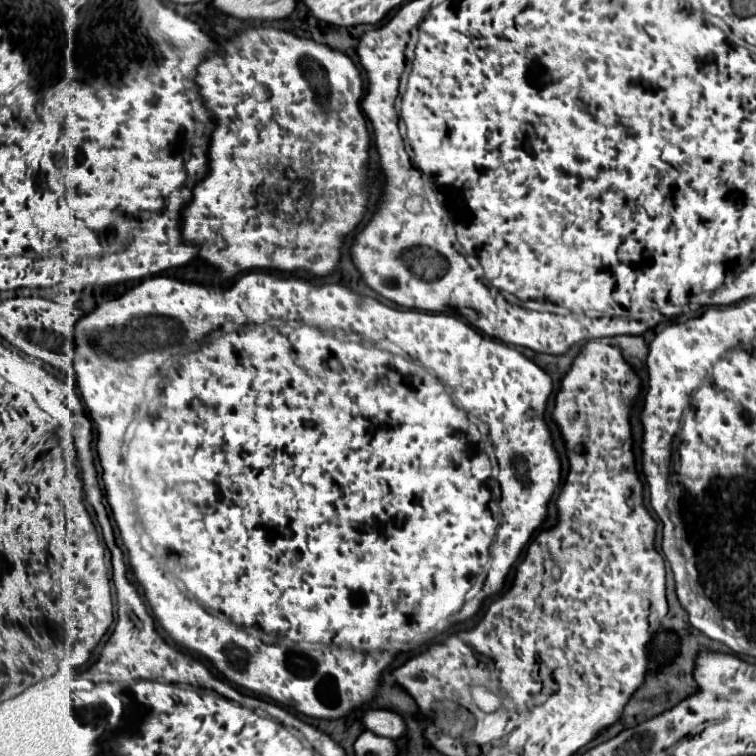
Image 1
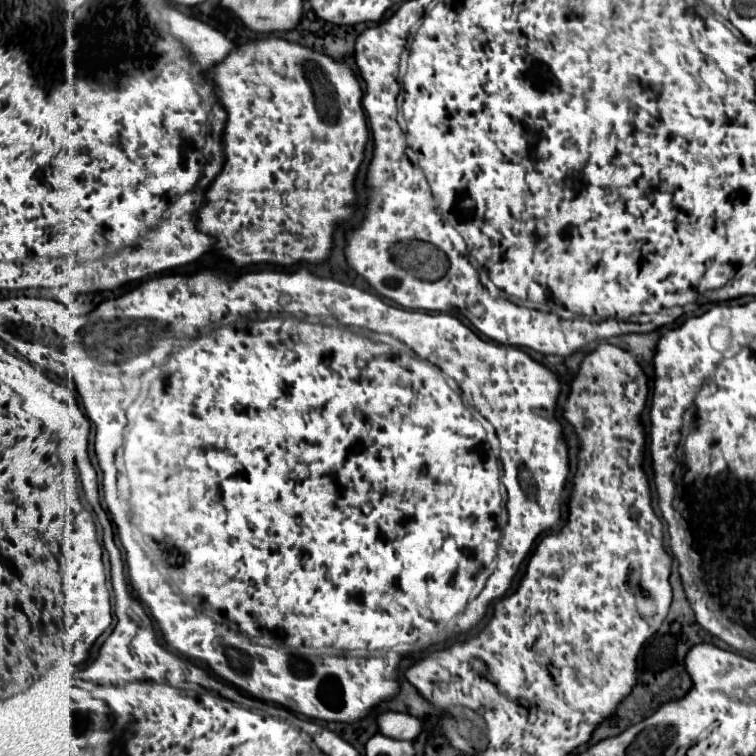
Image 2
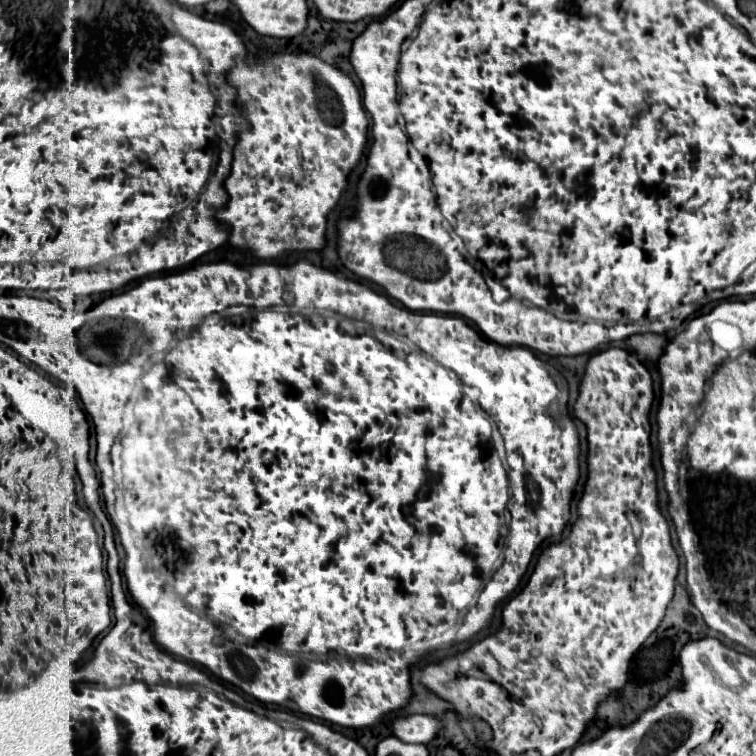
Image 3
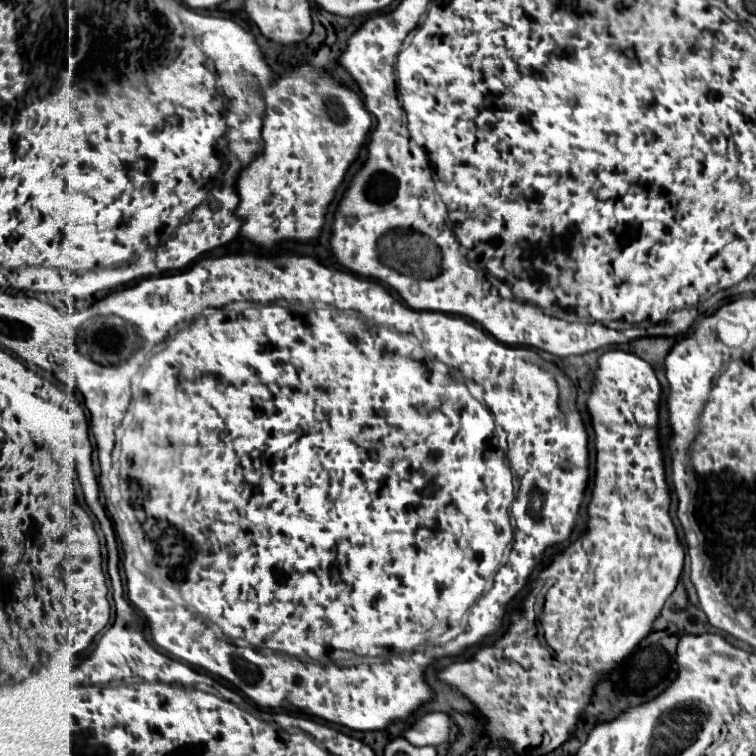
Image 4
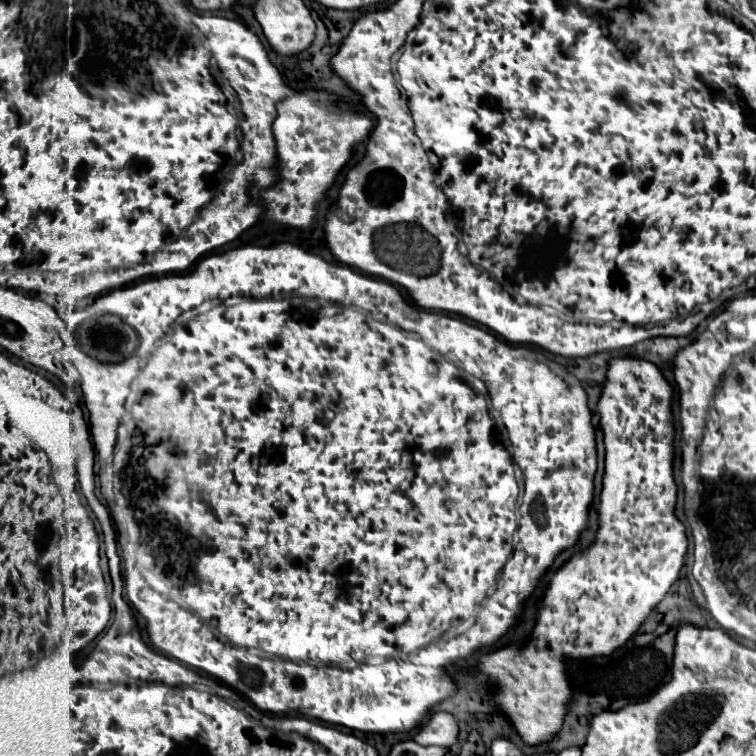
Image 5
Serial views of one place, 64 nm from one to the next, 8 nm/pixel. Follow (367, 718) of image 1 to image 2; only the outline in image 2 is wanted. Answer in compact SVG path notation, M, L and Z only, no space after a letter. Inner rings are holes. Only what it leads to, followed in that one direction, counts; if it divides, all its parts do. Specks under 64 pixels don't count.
M384 710L374 716L378 732L396 740L414 740L422 732L422 722L414 716Z

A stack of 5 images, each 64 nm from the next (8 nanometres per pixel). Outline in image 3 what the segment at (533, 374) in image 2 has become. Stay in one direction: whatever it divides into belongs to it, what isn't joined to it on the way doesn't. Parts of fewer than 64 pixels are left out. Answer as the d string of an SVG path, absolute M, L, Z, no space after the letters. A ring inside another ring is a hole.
M298 260L296 264L292 266L280 266L280 264L266 264L266 262L260 262L260 264L254 264L254 266L248 266L248 268L242 268L242 266L236 266L236 264L230 264L230 262L209 262L197 264L196 268L192 270L183 270L180 272L172 272L170 274L164 274L162 276L152 276L152 278L144 278L136 288L128 290L128 292L122 292L118 296L110 296L106 298L102 304L98 304L92 314L96 318L100 316L136 316L136 320L150 320L150 322L164 322L164 330L192 330L186 334L186 338L182 338L178 342L178 346L174 350L170 350L166 354L166 358L158 364L154 364L150 368L150 372L142 378L142 384L146 388L144 396L136 402L136 420L134 424L130 426L128 434L122 438L122 460L124 460L124 466L122 466L122 472L124 472L124 478L122 478L122 484L124 484L124 498L120 496L120 486L114 482L114 470L112 470L112 462L110 462L110 450L112 450L112 444L116 440L116 436L120 434L120 424L122 424L122 416L124 416L124 404L128 402L128 384L132 384L132 368L136 368L136 364L128 364L128 362L122 362L122 364L114 364L114 366L102 366L102 364L96 364L92 362L81 350L77 341L75 346L70 347L69 341L58 342L58 350L50 352L48 348L48 354L60 354L58 356L58 374L60 372L66 372L66 378L72 378L76 391L86 408L86 412L90 414L92 422L94 422L94 428L96 428L96 442L98 442L98 456L96 456L96 464L100 468L100 474L102 474L102 494L104 494L104 500L106 500L106 510L110 514L110 520L114 522L118 534L120 534L120 542L126 550L126 564L124 564L124 576L126 576L126 586L128 586L128 593L134 602L146 612L146 616L152 620L154 624L154 640L166 648L168 652L188 660L188 662L194 662L194 664L202 664L204 668L208 668L212 674L216 674L216 678L224 680L224 682L230 682L232 686L240 688L242 692L246 692L248 696L256 698L258 702L262 704L274 704L274 706L284 706L292 712L302 712L306 716L312 716L312 718L320 718L320 720L326 720L326 722L332 722L332 724L340 724L340 726L350 726L350 728L364 728L364 726L374 726L378 724L382 718L388 718L388 714L394 714L396 710L404 708L410 698L412 698L412 690L410 690L410 672L408 672L408 666L418 662L422 656L426 656L428 652L434 652L437 650L447 650L454 642L464 642L464 640L470 640L472 636L476 636L482 628L486 628L494 616L494 610L496 606L500 606L520 584L520 578L524 576L524 572L528 570L528 564L530 560L534 558L538 546L542 540L550 538L550 536L560 536L566 522L570 520L570 502L572 502L572 494L574 494L574 486L578 482L578 456L580 456L580 446L578 446L578 432L576 432L576 424L574 424L574 418L570 416L570 410L568 410L568 388L566 388L566 380L546 362L538 360L530 350L526 348L518 348L518 346L500 346L484 336L478 334L478 330L474 330L472 326L468 326L462 318L458 316L444 316L444 314L426 314L426 312L412 312L412 310L406 310L406 308L398 308L396 304L392 304L384 294L378 294L374 292L372 288L364 286L364 284L358 284L358 282L352 282L352 280L344 280L344 278L338 278L336 274L328 272L328 270L322 270L322 268L316 268L314 264L310 264L308 260ZM272 304L304 304L306 308L320 308L320 310L342 310L340 314L348 316L334 316L334 318L326 318L326 316L320 316L320 314L310 314L310 324L308 324L308 316L302 316L302 314L284 314L284 312L276 312L276 310L264 310L264 308L272 308ZM230 306L248 306L248 308L258 308L254 310L256 316L252 318L246 318L244 322L240 324L234 324L234 322L228 322L224 318L220 320L212 320L212 324L208 326L204 322L206 316L210 316L212 312L222 312ZM352 320L362 320L362 322L368 322L372 326L378 326L378 328L384 328L384 330L374 330L368 332L364 326L358 326L356 328L356 322ZM204 322L204 324L202 324ZM202 324L202 326L200 326ZM200 326L200 328L198 328ZM64 342L64 344L63 344ZM67 342L67 343L65 343ZM416 346L420 352L416 352ZM424 354L428 356L424 356ZM432 358L434 360L432 360ZM438 362L438 364L436 364ZM452 372L456 374L452 374ZM460 380L464 384L460 384ZM480 404L480 408L478 408ZM484 408L484 410L482 410ZM440 410L440 412L438 412ZM488 412L488 414L486 414ZM442 436L442 440L440 440ZM216 448L216 450L214 450ZM166 458L166 460L164 460ZM146 468L146 470L144 470ZM134 480L134 482L132 482ZM166 498L166 502L164 502ZM120 500L122 500L122 506L120 508ZM186 502L186 504L184 504ZM510 510L510 511L509 511ZM512 514L512 515L511 515ZM512 518L512 520L511 520ZM510 525L510 526L509 526ZM504 563L504 564L503 564ZM452 568L452 570L450 570ZM492 577L492 580L490 580ZM490 580L490 582L488 582ZM488 582L488 584L486 584ZM486 584L486 588L485 588ZM484 588L484 590L482 590ZM482 590L482 592L480 592ZM480 592L480 594L478 594ZM474 600L474 602L472 602ZM472 602L472 604L470 604ZM470 606L470 608L468 608ZM468 608L462 624L460 624L460 616L464 614L464 610ZM456 628L456 630L454 630ZM454 630L454 632L452 632ZM452 632L452 634L450 634ZM266 638L276 638L274 641L268 641ZM244 643L244 644L240 644ZM250 643L250 644L249 644ZM278 644L278 648L274 648ZM274 648L274 650L273 650ZM298 656L310 656L306 660L298 660Z

